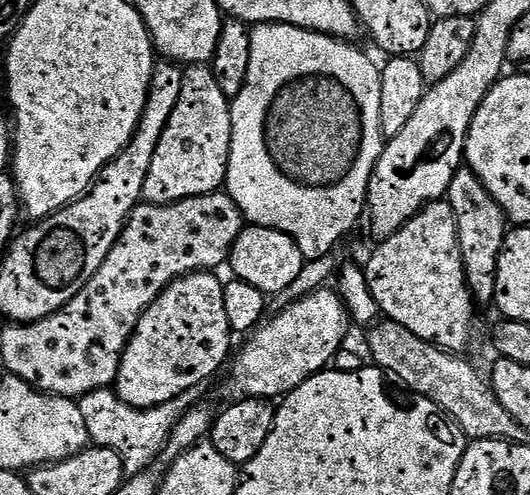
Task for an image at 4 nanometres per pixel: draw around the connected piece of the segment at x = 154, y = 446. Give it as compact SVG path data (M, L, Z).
M215 376L207 378L186 390L185 393L180 393L178 397L172 398L170 402L164 402L154 408L126 405L111 388L86 394L78 401L78 405L82 410L82 417L85 418L89 442L93 446L108 448L118 453L127 476L140 475L159 460L159 455L164 451L174 425L192 407L199 406L204 401L203 398L211 391L216 382Z

